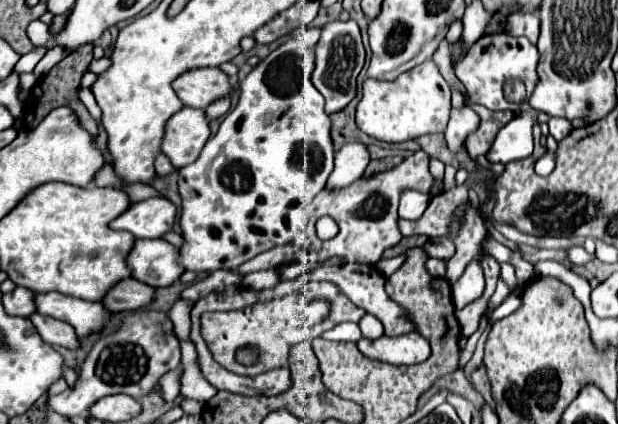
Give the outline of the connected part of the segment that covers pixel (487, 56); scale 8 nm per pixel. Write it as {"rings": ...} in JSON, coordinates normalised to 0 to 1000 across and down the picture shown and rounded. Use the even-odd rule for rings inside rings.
{"rings":[[[822,78],[783,83],[761,111],[754,134],[735,158],[735,167],[738,167],[738,182],[744,186],[744,196],[754,205],[764,248],[783,248],[786,257],[799,257],[799,262],[825,257],[825,262],[838,267],[851,248],[822,243],[812,224],[812,200],[848,193],[851,210],[854,210],[854,229],[858,229],[861,210],[867,205],[871,139],[874,139],[874,130],[871,130],[867,106],[861,106],[851,87],[828,87]]]}

